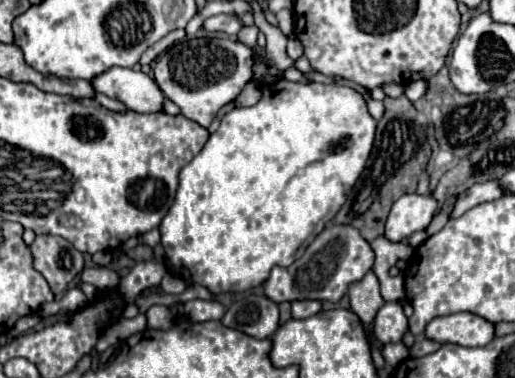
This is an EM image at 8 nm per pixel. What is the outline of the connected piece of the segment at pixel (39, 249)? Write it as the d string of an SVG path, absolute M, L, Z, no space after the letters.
M37 235L29 249L33 267L47 279L53 293L63 293L83 271L83 255L63 237Z

